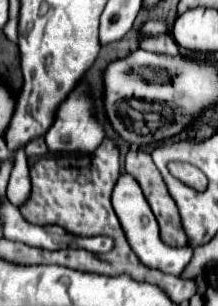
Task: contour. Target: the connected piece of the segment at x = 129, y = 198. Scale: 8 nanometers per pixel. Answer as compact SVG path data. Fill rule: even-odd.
M123 174L117 184L115 184L115 190L113 190L113 208L115 208L115 214L123 226L123 232L127 236L127 242L129 246L133 248L133 252L139 256L139 260L149 266L149 268L155 268L155 270L161 270L165 274L173 274L173 276L179 276L183 272L183 268L189 264L191 256L193 256L193 250L189 246L183 246L183 248L173 248L173 246L165 246L159 238L159 226L143 192L141 192L141 186L129 176L129 174Z

